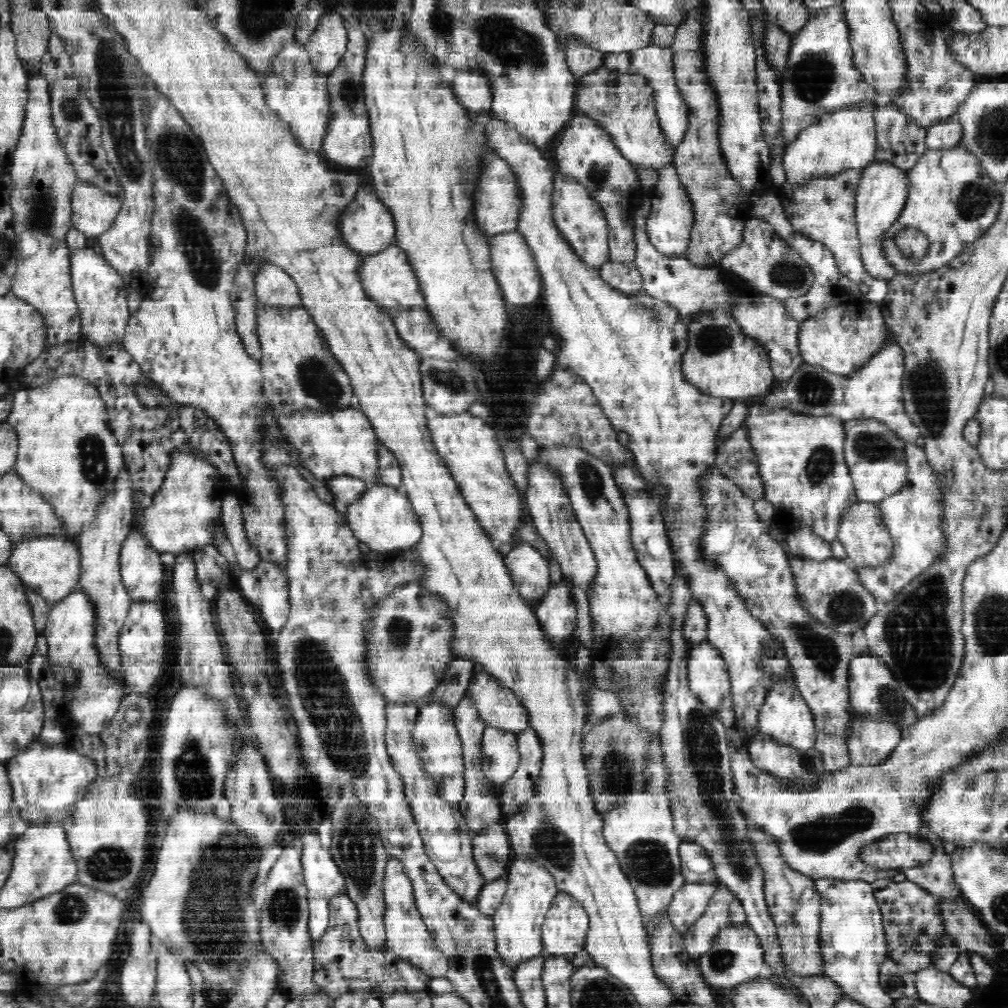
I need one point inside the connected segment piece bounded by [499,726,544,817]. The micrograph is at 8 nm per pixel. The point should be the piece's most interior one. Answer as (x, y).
(514, 793)

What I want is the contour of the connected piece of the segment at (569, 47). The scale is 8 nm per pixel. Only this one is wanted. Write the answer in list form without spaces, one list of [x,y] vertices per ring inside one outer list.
[[[572,36],[566,40],[565,53],[566,65],[569,66],[573,75],[578,78],[602,67],[606,55],[604,52],[581,44],[581,41],[577,38],[572,38]]]

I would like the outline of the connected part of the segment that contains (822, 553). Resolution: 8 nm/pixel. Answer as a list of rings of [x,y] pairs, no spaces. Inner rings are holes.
[[[810,527],[791,530],[786,535],[785,545],[791,556],[800,556],[815,561],[832,558],[831,543],[818,536]]]

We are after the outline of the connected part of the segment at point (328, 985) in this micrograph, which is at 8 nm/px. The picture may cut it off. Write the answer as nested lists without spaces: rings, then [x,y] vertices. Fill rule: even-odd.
[[[344,890],[330,898],[328,929],[313,944],[313,979],[317,986],[324,988],[334,999],[342,993],[363,989],[377,995],[395,992],[396,989],[405,989],[405,992],[427,991],[431,977],[424,974],[424,971],[403,961],[398,954],[389,952],[386,947],[377,951],[366,946],[358,919],[357,905]]]

